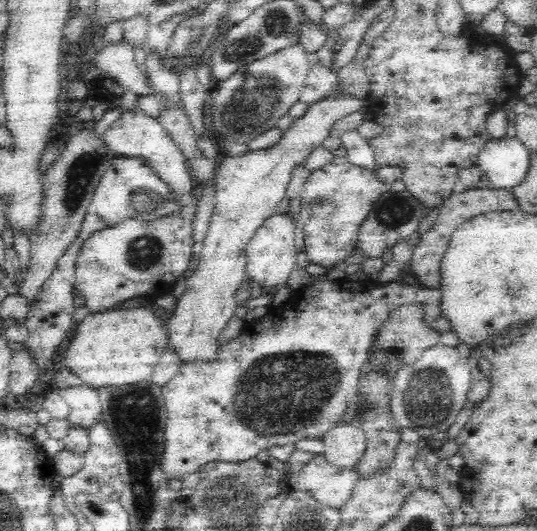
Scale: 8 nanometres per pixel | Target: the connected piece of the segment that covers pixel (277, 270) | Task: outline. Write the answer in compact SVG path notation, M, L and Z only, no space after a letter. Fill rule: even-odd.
M274 214L272 217L266 219L266 221L262 224L262 227L259 227L254 232L254 235L247 243L245 256L245 277L253 288L260 290L269 289L269 292L267 293L272 293L270 290L274 289L274 287L286 284L286 281L290 279L292 267L294 267L294 264L300 260L294 244L294 222L292 222L288 216L284 216L284 214Z

